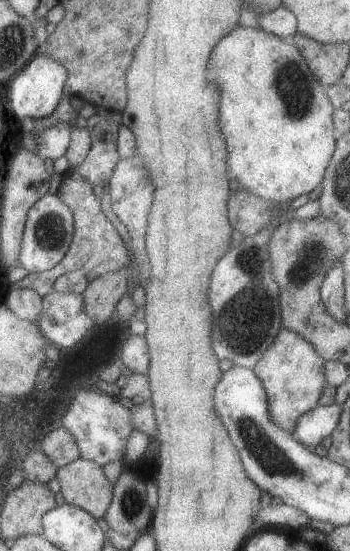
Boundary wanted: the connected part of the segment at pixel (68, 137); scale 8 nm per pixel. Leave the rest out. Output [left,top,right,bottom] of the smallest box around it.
[34,122,73,162]

